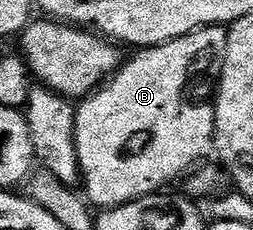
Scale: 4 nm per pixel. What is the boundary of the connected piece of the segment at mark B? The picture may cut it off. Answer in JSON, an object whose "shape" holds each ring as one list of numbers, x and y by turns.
{"shape":[[207,25,163,45,151,45,148,49,135,52,135,57,127,65,125,62,117,73,77,106,74,146,80,181,83,186,86,184,84,196,91,206,99,210,114,209,125,201,137,201,139,197,157,194,181,173,188,172,206,152,211,152,214,107,208,98,222,75,226,34,227,30,221,25]]}

